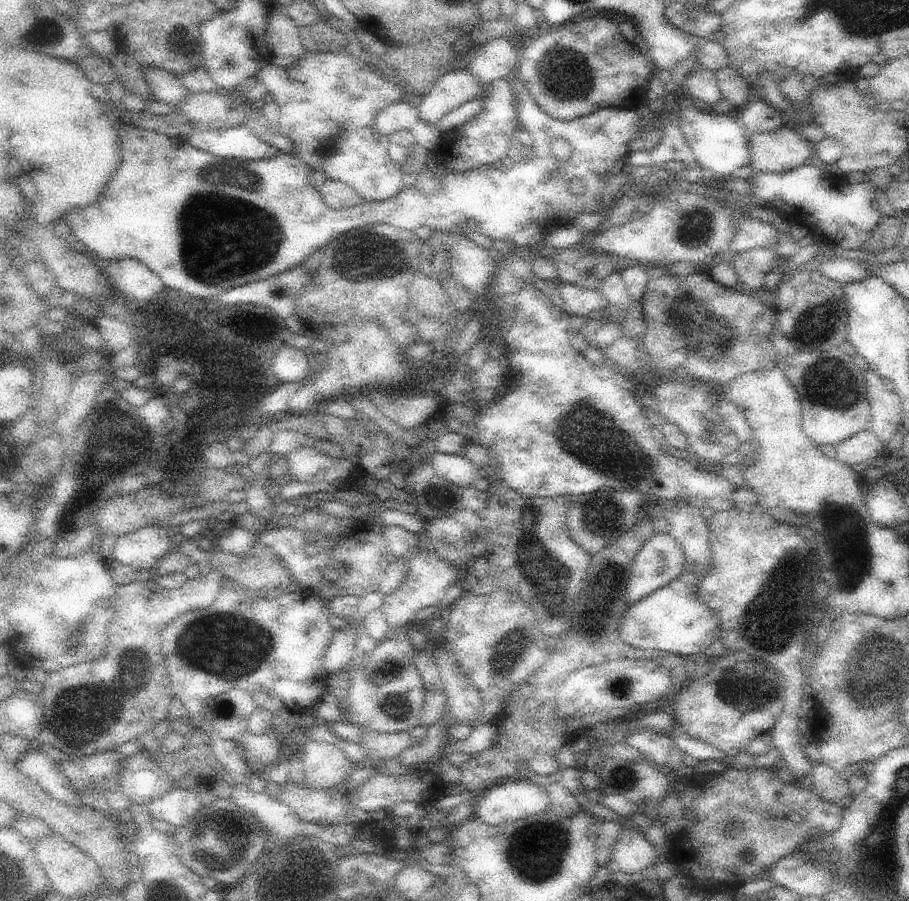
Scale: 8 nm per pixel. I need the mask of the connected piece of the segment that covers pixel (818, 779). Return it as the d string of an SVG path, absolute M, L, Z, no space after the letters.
M821 761L814 763L813 780L815 792L827 802L848 808L853 802L852 790L843 773L835 772Z

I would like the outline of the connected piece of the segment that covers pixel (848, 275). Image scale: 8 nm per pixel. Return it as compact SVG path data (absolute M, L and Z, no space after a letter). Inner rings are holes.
M841 257L830 258L830 260L820 260L815 263L816 267L830 280L836 280L840 284L850 284L850 282L860 282L870 276L870 264L863 260L846 260Z

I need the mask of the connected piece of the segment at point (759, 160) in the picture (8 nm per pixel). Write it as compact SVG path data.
M785 122L774 132L750 134L748 139L752 152L749 166L754 171L792 172L793 168L816 161L815 146Z

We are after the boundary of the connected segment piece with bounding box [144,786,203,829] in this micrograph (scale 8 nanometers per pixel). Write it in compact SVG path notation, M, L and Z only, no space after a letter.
M176 786L162 798L144 805L144 810L148 810L154 820L164 820L180 829L189 824L202 807L196 790Z

